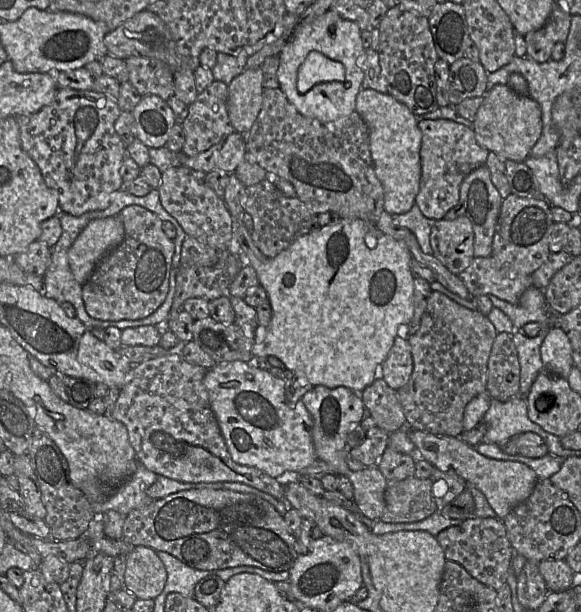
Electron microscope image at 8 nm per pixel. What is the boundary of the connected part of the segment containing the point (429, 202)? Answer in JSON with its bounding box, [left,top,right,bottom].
[415,120,489,220]

